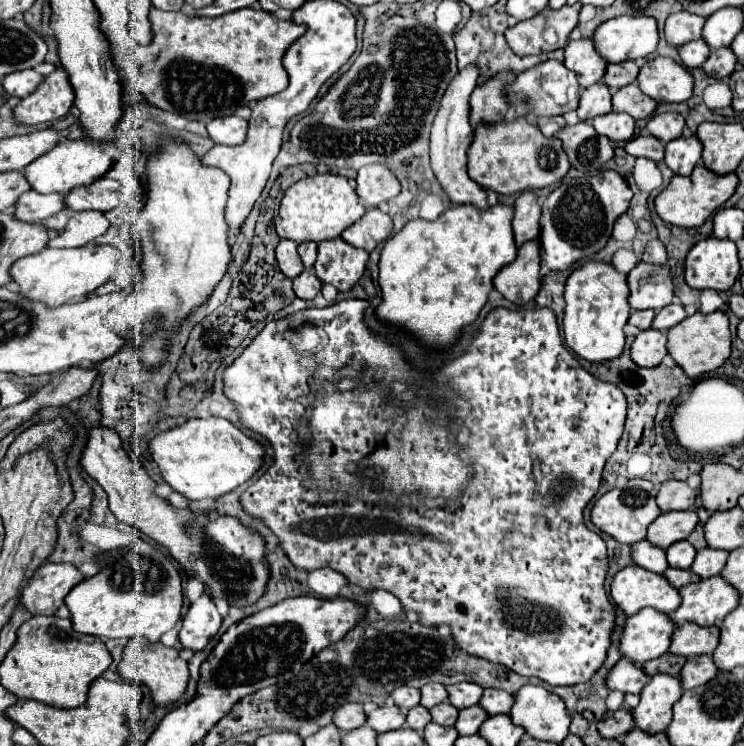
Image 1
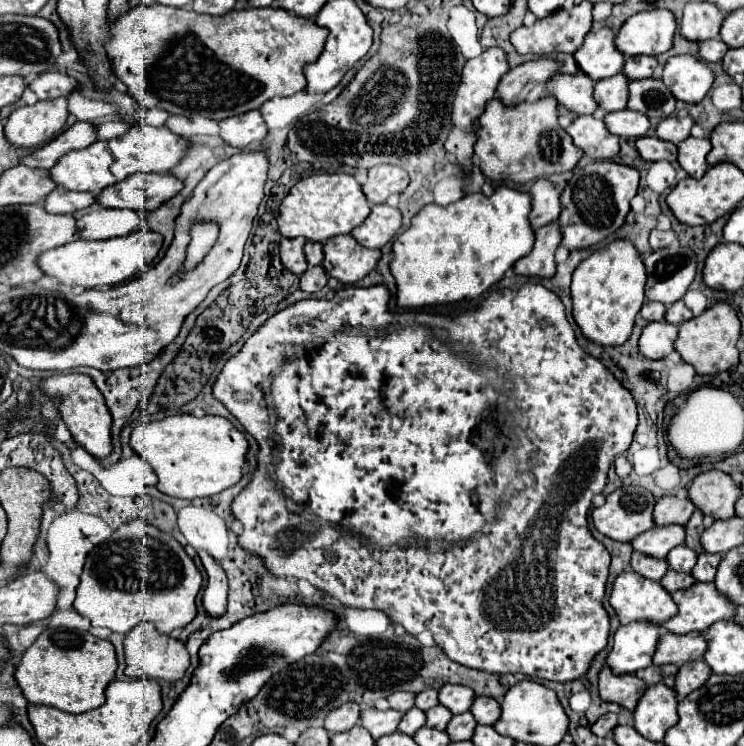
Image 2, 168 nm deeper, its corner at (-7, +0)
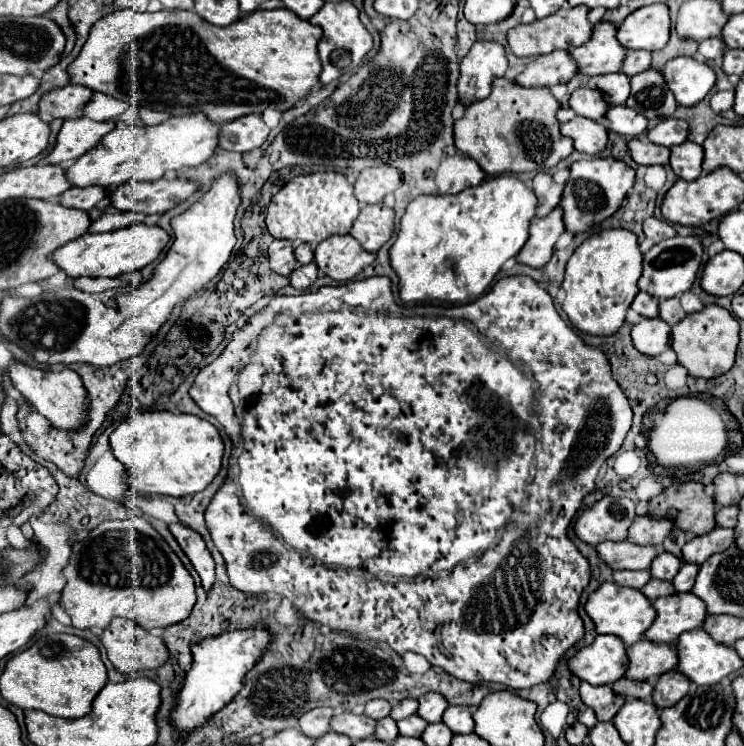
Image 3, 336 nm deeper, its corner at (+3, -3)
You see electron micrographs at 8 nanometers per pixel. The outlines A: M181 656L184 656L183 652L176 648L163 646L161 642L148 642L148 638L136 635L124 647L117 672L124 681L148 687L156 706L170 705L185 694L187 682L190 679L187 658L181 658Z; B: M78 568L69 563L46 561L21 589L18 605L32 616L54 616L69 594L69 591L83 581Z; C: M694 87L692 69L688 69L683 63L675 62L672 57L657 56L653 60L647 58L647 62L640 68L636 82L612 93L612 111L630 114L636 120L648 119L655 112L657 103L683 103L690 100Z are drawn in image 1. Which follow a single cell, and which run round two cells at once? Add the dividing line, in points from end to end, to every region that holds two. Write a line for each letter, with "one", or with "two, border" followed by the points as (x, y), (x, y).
A: one
B: one
C: two, border (637, 82), (638, 87), (646, 95), (658, 102)

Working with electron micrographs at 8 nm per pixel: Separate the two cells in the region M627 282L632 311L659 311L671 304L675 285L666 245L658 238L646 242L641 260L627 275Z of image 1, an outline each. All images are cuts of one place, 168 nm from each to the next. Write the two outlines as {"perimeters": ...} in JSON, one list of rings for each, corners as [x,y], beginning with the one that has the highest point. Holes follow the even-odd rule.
{"perimeters":[[[[658,238],[649,240],[649,242],[646,242],[641,261],[652,263],[652,265],[662,265],[669,262],[666,245],[660,242]]],[[[640,260],[627,275],[627,282],[632,311],[659,311],[672,302],[675,285],[669,262],[652,265]]]]}

